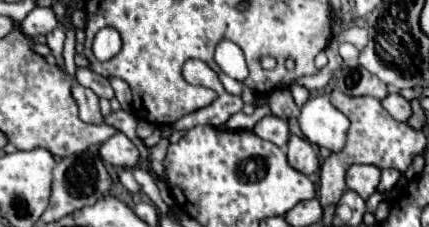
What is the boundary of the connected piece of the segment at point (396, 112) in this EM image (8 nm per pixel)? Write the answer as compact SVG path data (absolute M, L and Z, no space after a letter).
M389 94L387 98L383 98L381 100L381 104L383 104L383 108L395 118L395 120L399 120L399 122L407 122L409 118L411 118L411 114L413 114L413 110L411 110L411 104L409 104L409 100L405 100L401 94Z

